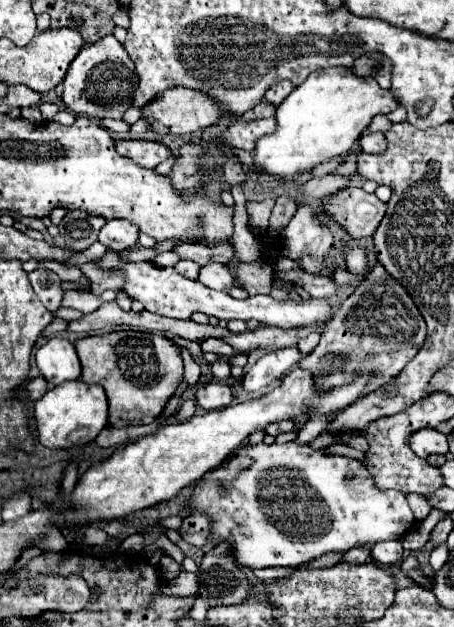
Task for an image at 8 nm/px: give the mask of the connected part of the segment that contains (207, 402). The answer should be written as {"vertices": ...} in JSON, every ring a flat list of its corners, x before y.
{"vertices":[[205,384,197,390,197,404,205,410,215,410,215,408,225,408,231,404,233,394,227,384]]}

